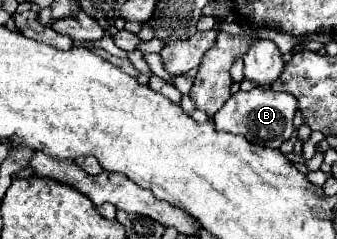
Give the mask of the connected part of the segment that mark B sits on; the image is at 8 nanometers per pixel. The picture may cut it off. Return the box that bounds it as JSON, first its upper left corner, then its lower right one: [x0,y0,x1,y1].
[213,88,299,148]

